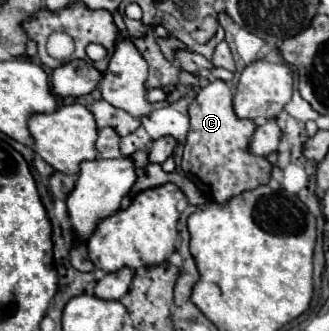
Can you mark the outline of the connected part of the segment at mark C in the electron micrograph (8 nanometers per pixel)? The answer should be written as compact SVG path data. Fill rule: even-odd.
M216 79L198 89L196 99L188 107L188 117L190 131L184 145L182 169L186 175L196 175L202 183L210 185L214 201L224 203L242 191L266 185L270 181L272 165L264 157L248 153L248 141L256 125L250 119L236 117L232 109L232 89L224 81Z

